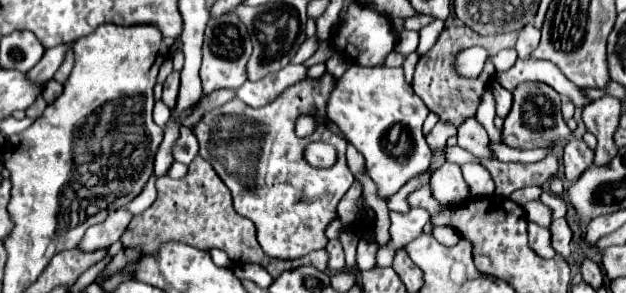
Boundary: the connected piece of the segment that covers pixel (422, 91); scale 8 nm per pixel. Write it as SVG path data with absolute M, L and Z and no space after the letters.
M450 25L442 31L438 43L418 61L416 65L416 73L414 73L414 83L412 83L412 89L414 93L430 107L430 111L438 113L440 121L446 121L446 123L452 123L452 125L460 125L466 117L472 117L476 115L476 109L478 109L478 103L480 103L480 97L484 93L484 87L492 81L492 75L496 73L492 61L486 63L484 71L480 73L480 77L476 79L462 79L454 73L452 69L452 63L454 63L454 57L458 51L466 49L466 47L472 47L472 45L480 45L484 49L488 49L490 57L496 55L500 49L512 49L516 45L516 33L504 33L504 35L494 35L494 37L482 37L478 35L476 31L472 31L470 27L466 25Z

